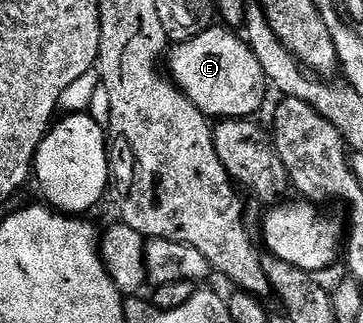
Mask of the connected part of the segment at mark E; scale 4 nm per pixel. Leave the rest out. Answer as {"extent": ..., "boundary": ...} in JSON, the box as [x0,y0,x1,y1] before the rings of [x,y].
{"extent":[165,25,269,119],"boundary":[[[212,25],[206,31],[202,31],[197,37],[193,37],[184,43],[176,43],[170,48],[165,63],[171,66],[170,78],[180,91],[184,91],[197,109],[201,109],[208,117],[224,117],[226,119],[245,119],[255,117],[255,114],[263,107],[263,98],[269,92],[269,84],[265,73],[261,69],[261,61],[253,53],[253,49],[247,44],[246,38],[239,39],[234,30],[223,25]]]}

